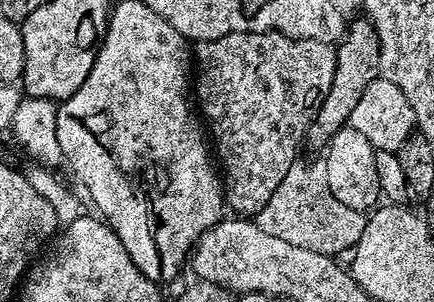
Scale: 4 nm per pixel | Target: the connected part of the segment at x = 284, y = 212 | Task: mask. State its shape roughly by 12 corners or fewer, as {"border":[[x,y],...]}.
{"border":[[293,164],[255,224],[330,256],[369,226],[324,166]]}

